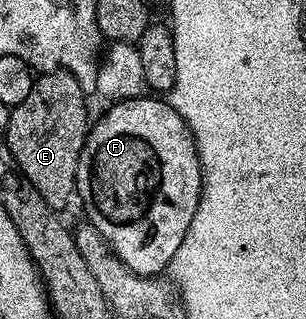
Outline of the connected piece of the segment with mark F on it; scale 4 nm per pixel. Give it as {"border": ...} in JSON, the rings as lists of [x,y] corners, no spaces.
{"border":[[[148,95],[110,103],[109,109],[92,121],[79,154],[75,196],[85,207],[84,219],[103,234],[114,254],[135,274],[157,278],[175,258],[175,250],[179,250],[195,210],[199,210],[201,163],[184,118],[164,99]]]}

